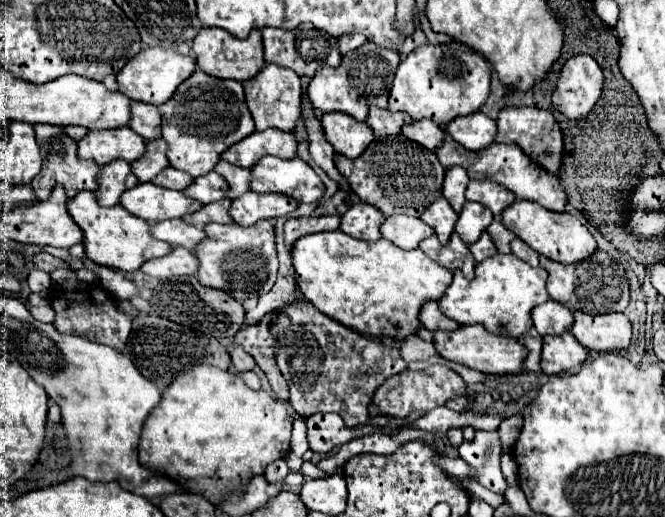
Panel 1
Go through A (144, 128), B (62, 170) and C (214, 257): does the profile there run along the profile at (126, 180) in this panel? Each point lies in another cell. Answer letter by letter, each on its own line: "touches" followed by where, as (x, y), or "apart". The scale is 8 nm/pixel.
A: apart
B: touches (98, 179)
C: apart

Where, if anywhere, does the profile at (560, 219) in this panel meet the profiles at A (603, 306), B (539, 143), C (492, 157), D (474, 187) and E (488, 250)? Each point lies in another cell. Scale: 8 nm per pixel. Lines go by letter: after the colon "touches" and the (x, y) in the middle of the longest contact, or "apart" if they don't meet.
A: touches (566, 263)
B: apart
C: touches (540, 204)
D: touches (507, 207)
E: apart

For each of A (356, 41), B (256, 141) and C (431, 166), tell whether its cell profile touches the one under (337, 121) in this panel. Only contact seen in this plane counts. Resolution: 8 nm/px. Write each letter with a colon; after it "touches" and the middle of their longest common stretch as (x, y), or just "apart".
A: apart
B: apart
C: touches (354, 157)

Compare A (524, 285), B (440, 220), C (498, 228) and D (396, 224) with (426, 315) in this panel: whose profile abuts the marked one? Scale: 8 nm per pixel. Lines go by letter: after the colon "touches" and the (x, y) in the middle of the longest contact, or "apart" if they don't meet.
A: touches (447, 315)
B: apart
C: apart
D: apart

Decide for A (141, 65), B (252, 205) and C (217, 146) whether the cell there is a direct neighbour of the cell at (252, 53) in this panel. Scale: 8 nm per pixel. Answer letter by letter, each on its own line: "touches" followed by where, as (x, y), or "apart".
A: touches (195, 61)
B: apart
C: touches (219, 77)

